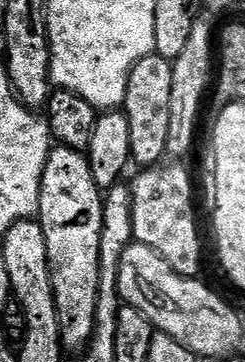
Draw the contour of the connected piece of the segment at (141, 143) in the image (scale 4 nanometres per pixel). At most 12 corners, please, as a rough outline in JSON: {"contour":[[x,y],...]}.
{"contour":[[155,53],[128,76],[130,158],[167,158],[171,60]]}

